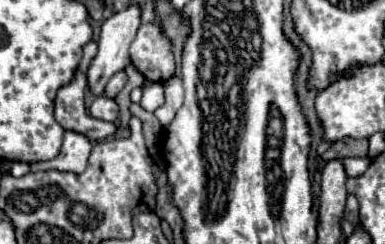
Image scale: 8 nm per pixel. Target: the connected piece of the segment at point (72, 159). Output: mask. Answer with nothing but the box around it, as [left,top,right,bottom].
[31,132,91,172]

